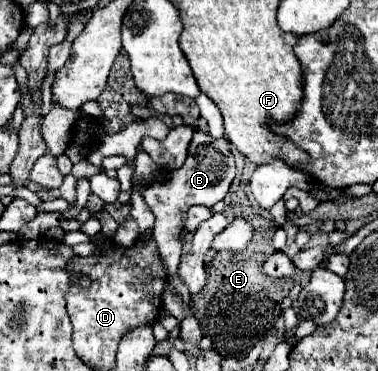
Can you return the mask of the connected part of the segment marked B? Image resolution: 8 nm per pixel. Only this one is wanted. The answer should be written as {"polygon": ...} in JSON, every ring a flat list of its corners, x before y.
{"polygon":[[196,131,194,139,188,147,186,163,180,169,174,169,166,175,164,181,150,183,144,191,144,201,152,209,156,217,156,245,160,253,160,261,168,273,168,279,176,275,182,243,180,233,184,229,186,211,196,203,218,203,228,193,228,187,236,175,234,155,230,151,230,143,226,139,214,139,210,133]]}

